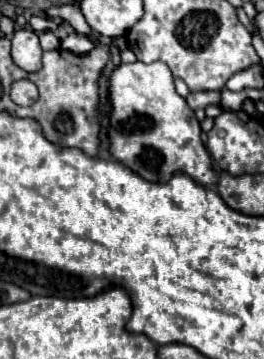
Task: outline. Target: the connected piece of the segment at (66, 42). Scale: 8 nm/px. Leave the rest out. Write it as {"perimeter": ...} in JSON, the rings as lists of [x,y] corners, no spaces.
{"perimeter":[[[69,34],[61,40],[61,48],[63,50],[71,50],[73,54],[87,54],[87,50],[91,50],[95,44],[91,42],[89,36],[85,34]]]}

